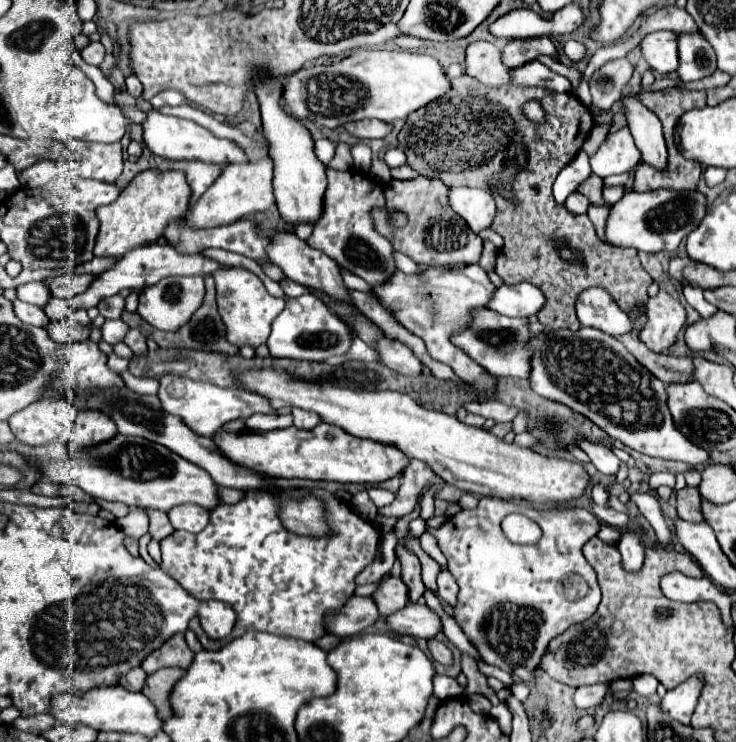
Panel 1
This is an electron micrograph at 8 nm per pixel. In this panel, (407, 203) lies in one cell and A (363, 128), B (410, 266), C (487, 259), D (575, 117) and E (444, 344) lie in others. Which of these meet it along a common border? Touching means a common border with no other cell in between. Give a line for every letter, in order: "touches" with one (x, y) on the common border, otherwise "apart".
A: apart
B: touches (409, 257)
C: touches (481, 251)
D: touches (435, 178)
E: touches (449, 265)

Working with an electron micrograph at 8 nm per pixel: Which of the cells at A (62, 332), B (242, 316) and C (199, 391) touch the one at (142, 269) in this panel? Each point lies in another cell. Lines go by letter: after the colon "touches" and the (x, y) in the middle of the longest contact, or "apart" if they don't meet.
A: touches (58, 320)
B: touches (220, 269)
C: apart

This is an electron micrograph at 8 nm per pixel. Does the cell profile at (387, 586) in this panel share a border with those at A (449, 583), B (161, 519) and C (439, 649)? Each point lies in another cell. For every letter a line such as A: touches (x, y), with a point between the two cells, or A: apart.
A: apart
B: apart
C: apart

